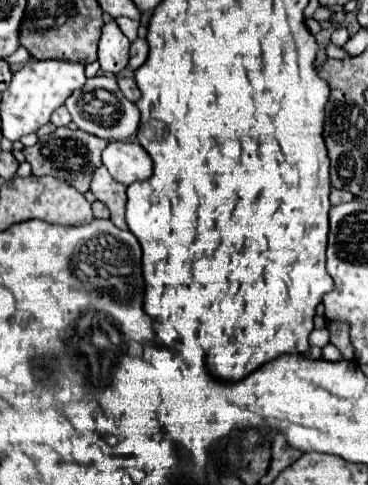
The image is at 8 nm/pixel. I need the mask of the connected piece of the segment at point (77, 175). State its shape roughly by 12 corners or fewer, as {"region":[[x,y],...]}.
{"region":[[61,126],[23,148],[35,176],[89,190],[107,142]]}

